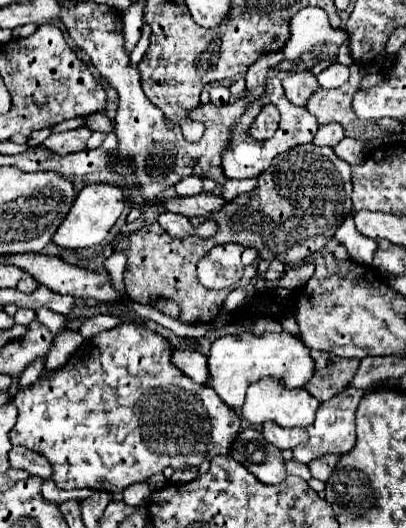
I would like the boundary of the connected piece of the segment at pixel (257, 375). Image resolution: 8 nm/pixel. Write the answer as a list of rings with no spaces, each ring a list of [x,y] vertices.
[[[243,331],[241,335],[225,335],[211,343],[207,355],[207,369],[211,377],[209,387],[225,401],[225,405],[229,405],[231,409],[239,409],[251,383],[257,383],[263,377],[273,377],[287,389],[303,387],[315,371],[315,361],[311,359],[305,343],[285,331],[265,333],[265,337],[257,337],[249,331]]]

